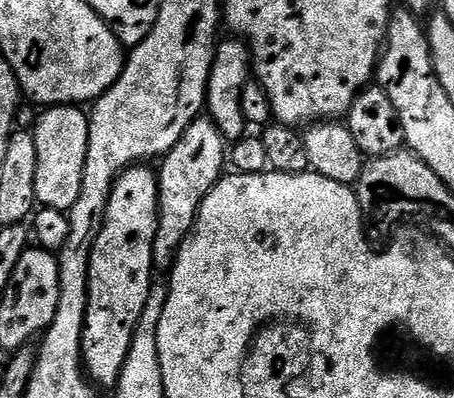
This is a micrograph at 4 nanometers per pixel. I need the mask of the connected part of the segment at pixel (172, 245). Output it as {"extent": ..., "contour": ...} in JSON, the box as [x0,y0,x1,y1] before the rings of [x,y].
{"extent":[152,119,226,270],"contour":[[[194,119],[186,127],[182,139],[178,139],[172,150],[164,154],[159,165],[156,186],[160,218],[152,248],[152,260],[157,270],[167,270],[176,260],[176,252],[191,231],[200,205],[225,172],[226,142],[213,121]]]}

